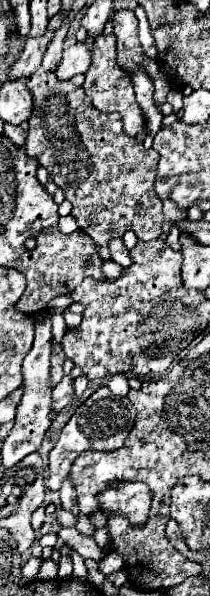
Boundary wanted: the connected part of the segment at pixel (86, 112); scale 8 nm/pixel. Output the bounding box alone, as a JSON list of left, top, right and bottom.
[25,24,163,246]

